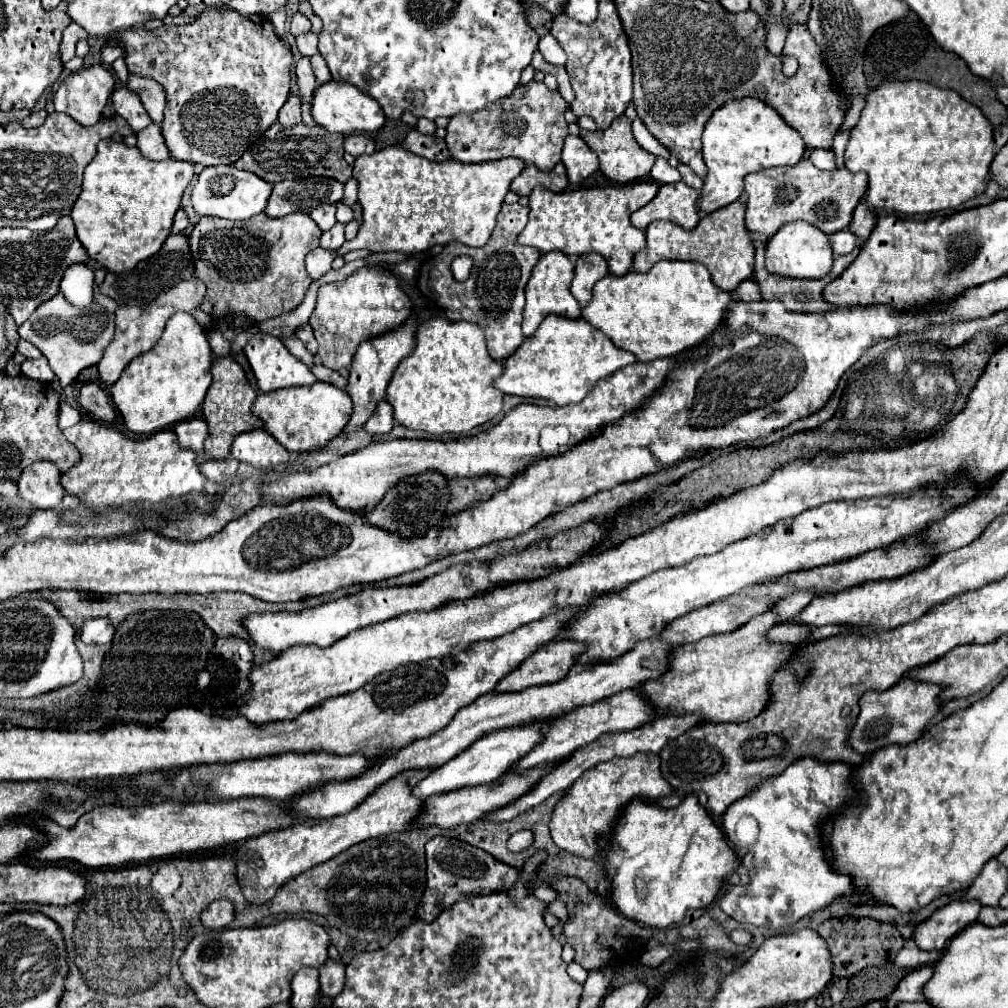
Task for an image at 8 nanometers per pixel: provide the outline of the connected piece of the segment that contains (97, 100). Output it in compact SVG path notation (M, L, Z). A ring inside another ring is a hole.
M99 64L83 68L63 80L55 92L55 110L69 114L83 126L93 126L99 122L113 90L115 78L109 68Z

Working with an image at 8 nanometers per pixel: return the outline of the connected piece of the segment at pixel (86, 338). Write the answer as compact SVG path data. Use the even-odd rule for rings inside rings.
M61 292L49 302L43 302L27 318L27 322L19 326L19 336L31 342L49 360L49 366L59 378L61 388L73 384L73 380L83 368L95 366L99 362L113 334L115 334L113 312L107 312L97 302L93 302L93 306L85 306L85 310L77 310L77 306L69 306L69 302L65 302L65 296Z

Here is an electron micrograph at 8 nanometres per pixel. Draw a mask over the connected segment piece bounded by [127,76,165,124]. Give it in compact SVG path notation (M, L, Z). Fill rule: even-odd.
M129 76L127 88L137 92L149 118L157 124L161 124L163 120L163 110L165 110L165 92L159 86L159 82L155 82L153 78L141 78L141 76Z

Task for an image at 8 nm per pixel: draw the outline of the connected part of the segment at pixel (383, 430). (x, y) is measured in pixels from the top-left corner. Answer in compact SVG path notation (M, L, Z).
M381 400L377 404L375 412L365 422L365 430L369 434L389 434L393 424L395 424L395 420L393 420L393 408L391 408L391 404L387 400Z

